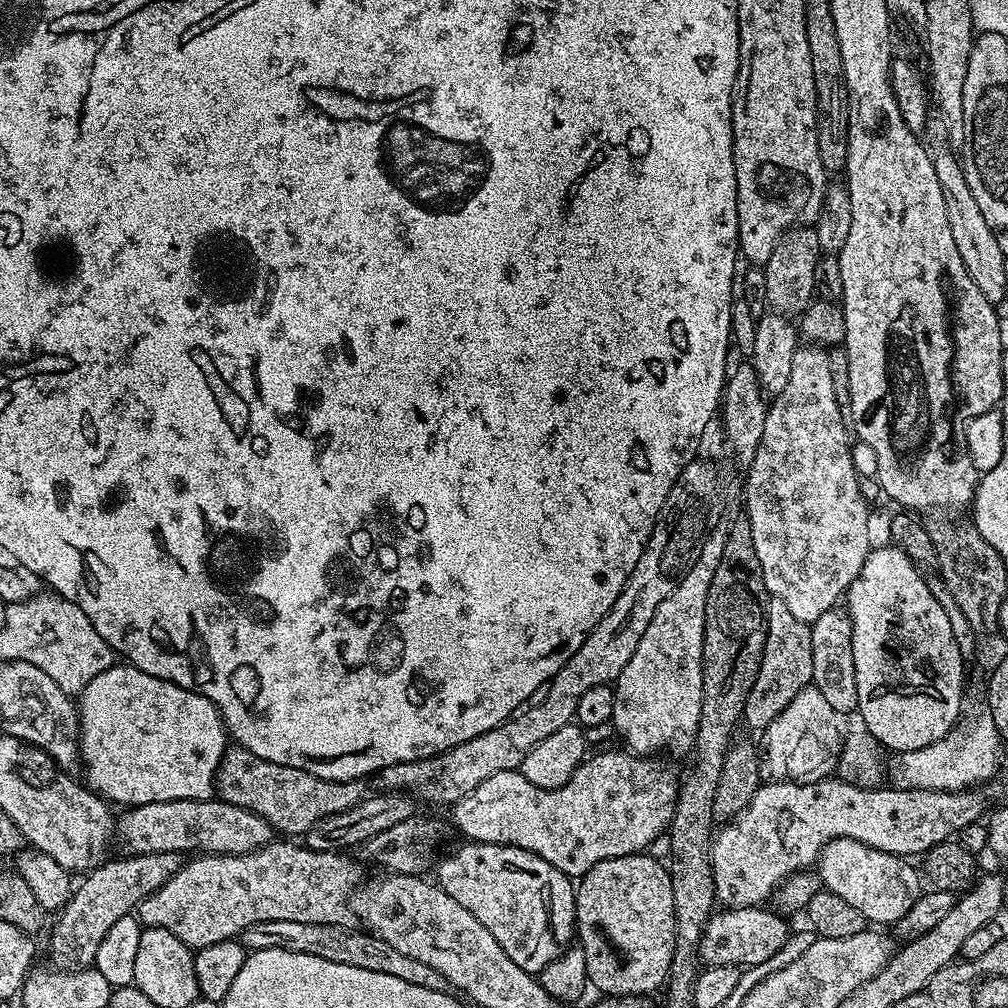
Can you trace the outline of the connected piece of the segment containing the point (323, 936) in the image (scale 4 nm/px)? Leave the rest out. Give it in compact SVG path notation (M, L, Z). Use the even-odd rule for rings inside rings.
M271 920L260 922L252 928L244 929L242 943L245 949L290 950L290 954L310 954L314 958L326 958L326 962L338 962L346 966L356 966L360 970L373 970L375 973L391 974L404 982L425 986L430 990L448 992L451 984L446 976L436 968L423 964L420 960L405 956L397 948L374 934L361 930L358 932L344 924L323 924L322 922L282 922Z

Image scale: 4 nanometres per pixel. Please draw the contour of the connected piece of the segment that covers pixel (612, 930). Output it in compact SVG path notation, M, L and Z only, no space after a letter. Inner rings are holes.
M633 854L630 856L619 856L610 858L606 862L598 862L585 876L579 877L575 885L576 890L576 931L578 947L586 954L586 974L588 983L594 989L597 988L600 994L610 996L648 996L652 991L665 987L670 962L674 958L674 946L676 945L676 919L674 918L674 890L672 889L672 877L669 869L664 868L655 860L652 854Z

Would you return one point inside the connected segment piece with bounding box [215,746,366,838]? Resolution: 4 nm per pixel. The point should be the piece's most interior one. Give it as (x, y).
(291, 799)

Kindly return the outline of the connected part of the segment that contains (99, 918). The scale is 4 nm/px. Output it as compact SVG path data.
M155 852L138 856L125 855L125 860L105 859L103 864L91 869L84 880L75 885L74 891L59 913L60 921L52 932L52 956L57 965L71 966L73 969L87 968L94 965L98 946L101 945L106 932L118 918L131 913L154 890L179 870L182 863L181 853Z

